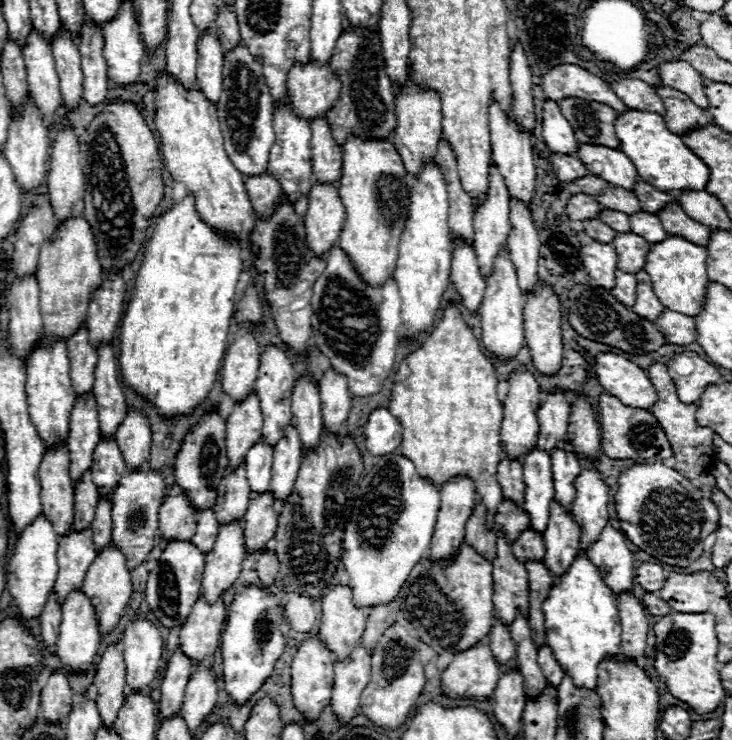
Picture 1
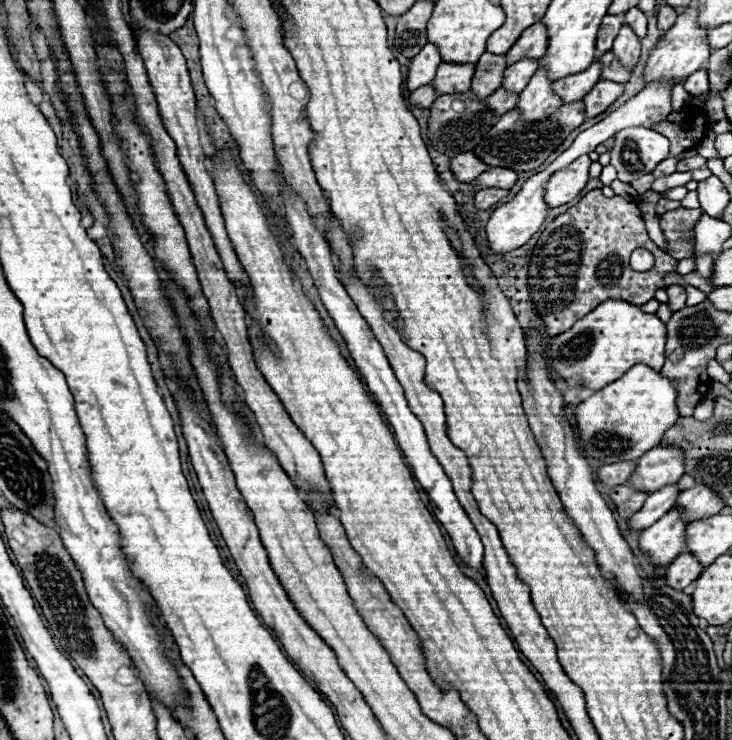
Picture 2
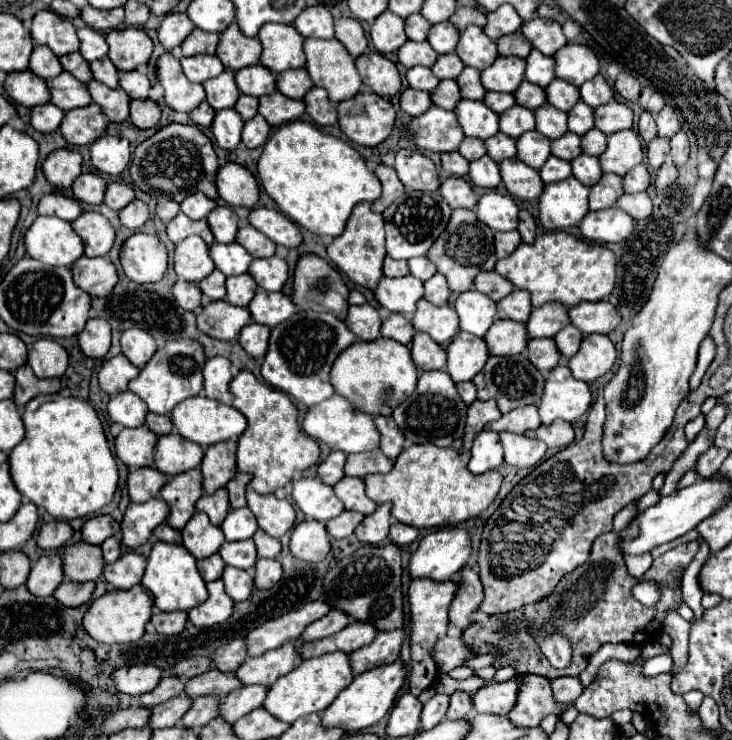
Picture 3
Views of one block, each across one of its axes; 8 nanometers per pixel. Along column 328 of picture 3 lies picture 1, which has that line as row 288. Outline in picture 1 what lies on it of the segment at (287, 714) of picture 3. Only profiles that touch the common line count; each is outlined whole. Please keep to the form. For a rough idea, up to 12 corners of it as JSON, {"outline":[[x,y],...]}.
{"outline":[[668,234],[644,270],[660,302],[696,316],[706,300],[706,248]]}

